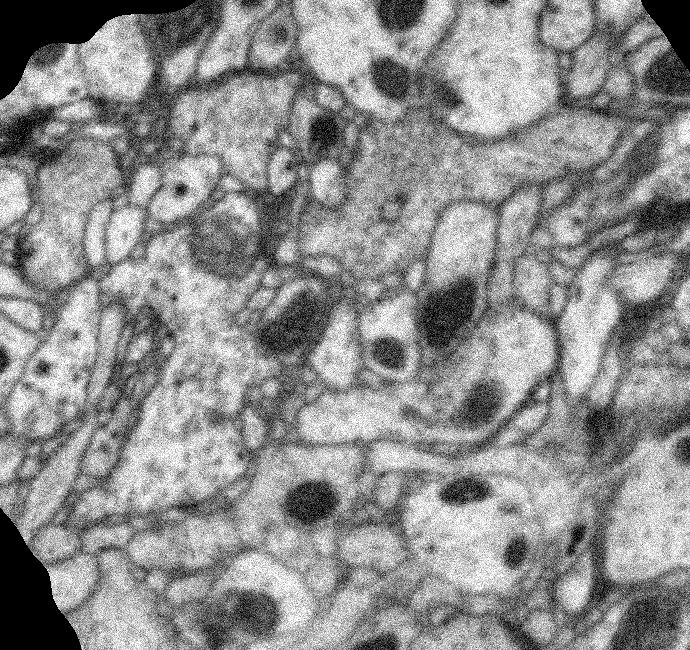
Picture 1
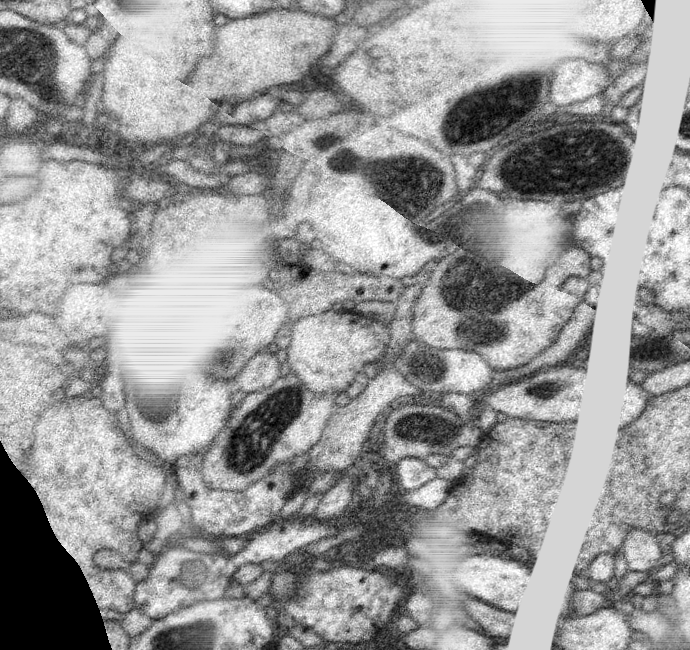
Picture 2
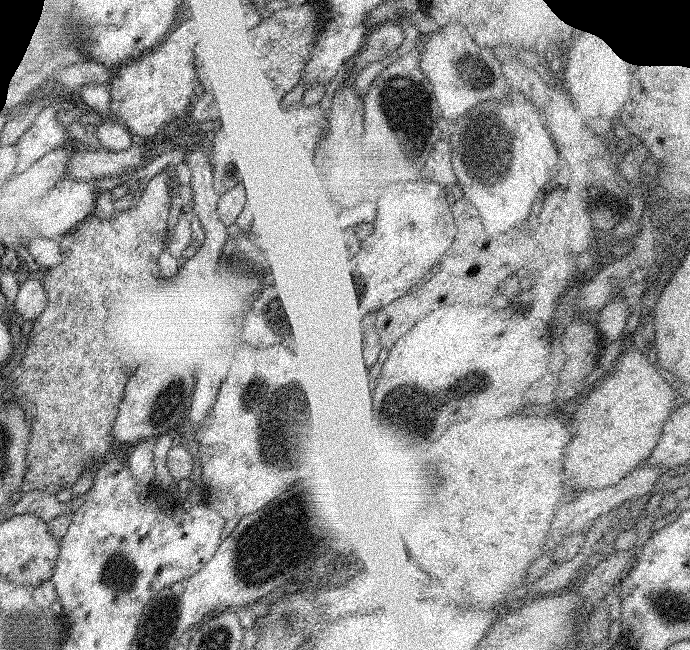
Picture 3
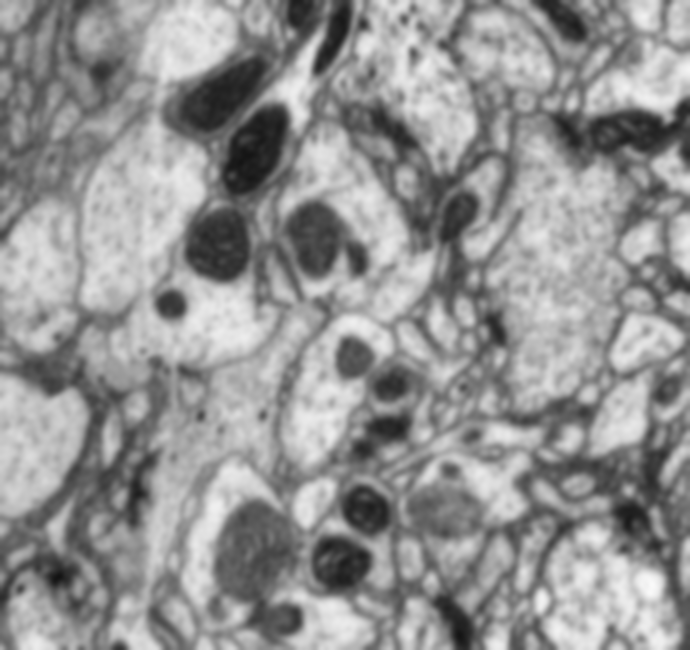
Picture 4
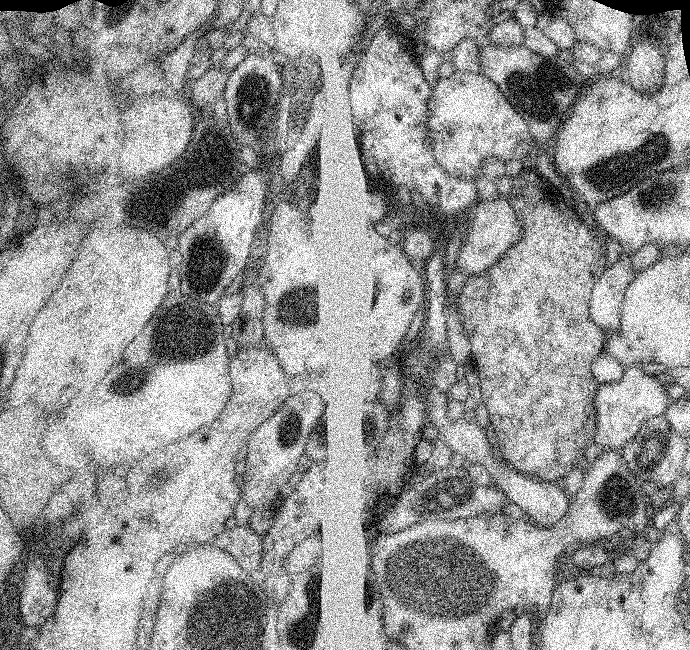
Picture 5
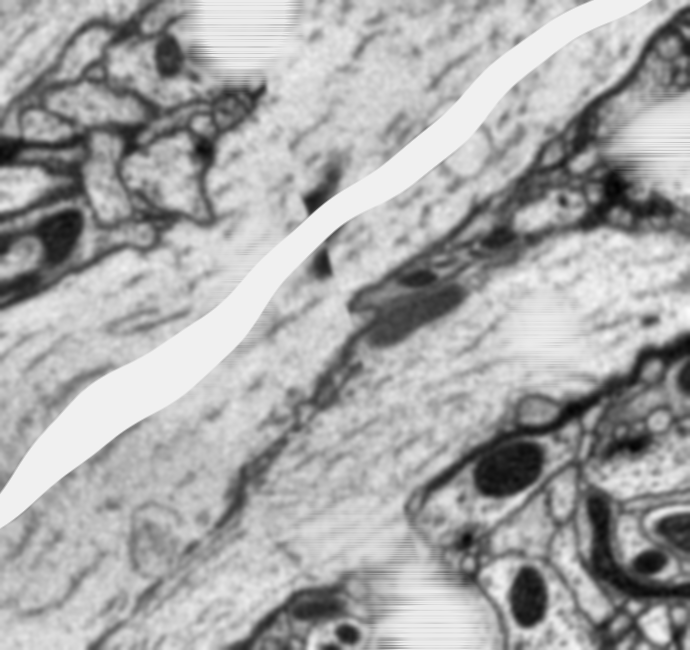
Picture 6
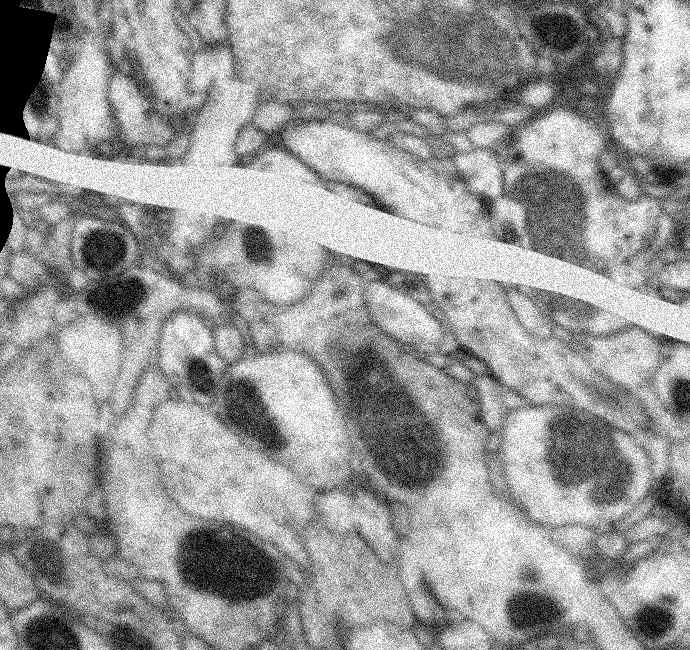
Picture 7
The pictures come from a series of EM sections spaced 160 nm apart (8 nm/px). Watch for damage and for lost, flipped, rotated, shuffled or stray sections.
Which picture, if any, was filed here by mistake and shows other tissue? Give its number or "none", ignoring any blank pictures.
6

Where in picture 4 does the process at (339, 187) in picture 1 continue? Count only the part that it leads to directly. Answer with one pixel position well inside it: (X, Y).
(644, 243)

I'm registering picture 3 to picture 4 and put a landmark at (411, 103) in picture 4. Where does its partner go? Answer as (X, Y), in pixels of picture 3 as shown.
(133, 505)

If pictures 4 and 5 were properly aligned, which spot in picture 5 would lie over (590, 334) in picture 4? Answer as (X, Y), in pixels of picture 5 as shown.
(559, 409)

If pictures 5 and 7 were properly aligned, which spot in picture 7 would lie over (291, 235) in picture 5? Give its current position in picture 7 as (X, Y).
(195, 257)

